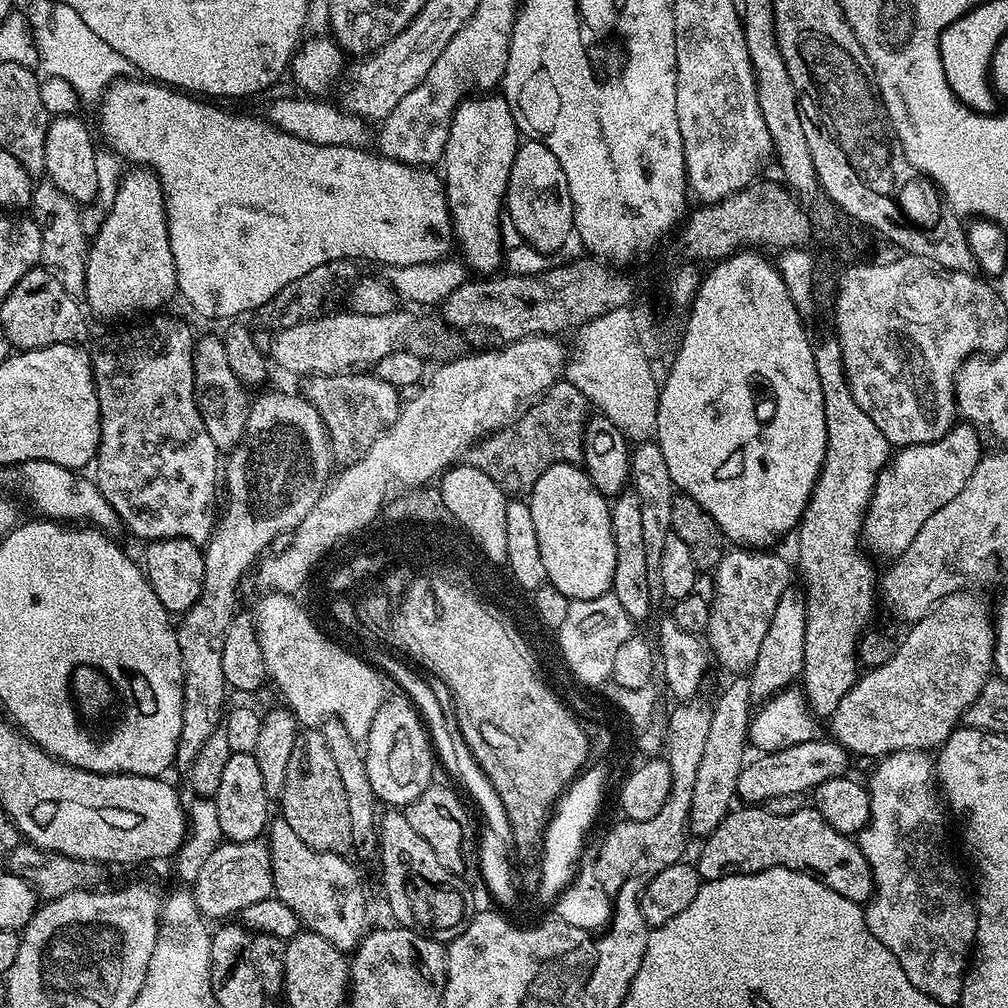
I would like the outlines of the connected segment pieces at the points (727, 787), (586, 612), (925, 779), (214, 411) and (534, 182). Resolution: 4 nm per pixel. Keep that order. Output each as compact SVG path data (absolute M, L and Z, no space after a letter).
M728 692L718 704L718 710L713 713L709 737L706 738L705 750L698 765L697 776L694 778L693 798L690 800L687 831L697 838L703 838L713 832L724 819L728 817L733 807L734 781L737 769L732 769L732 759L744 752L746 745L742 743L742 728L748 728L750 710L742 710L740 704L745 697L740 694Z
M613 594L590 598L589 600L573 600L569 606L566 620L558 625L558 639L564 645L564 652L576 669L579 676L593 686L601 686L612 677L614 657L626 638L634 635L634 621L622 608L621 602Z
M906 750L891 752L877 764L880 765L873 770L868 788L866 784L868 825L858 833L860 849L872 868L874 885L872 899L864 908L864 921L870 934L898 958L898 966L902 966L912 985L942 1006L956 1006L960 1003L966 965L976 939L976 909L969 893L967 896L960 889L960 872L955 862L946 849L940 848L944 840L944 816L933 784L934 760L927 751Z
M210 336L200 339L193 345L192 361L194 362L196 405L202 414L203 424L209 431L210 438L221 453L231 453L240 444L245 434L246 422L249 418L250 396L247 396L246 386L241 382L234 370L230 367L229 359L226 357L226 350L223 341Z
M525 139L516 151L514 166L508 179L506 216L512 219L519 239L539 252L556 254L574 232L572 199L568 193L566 174L554 154L537 140Z

